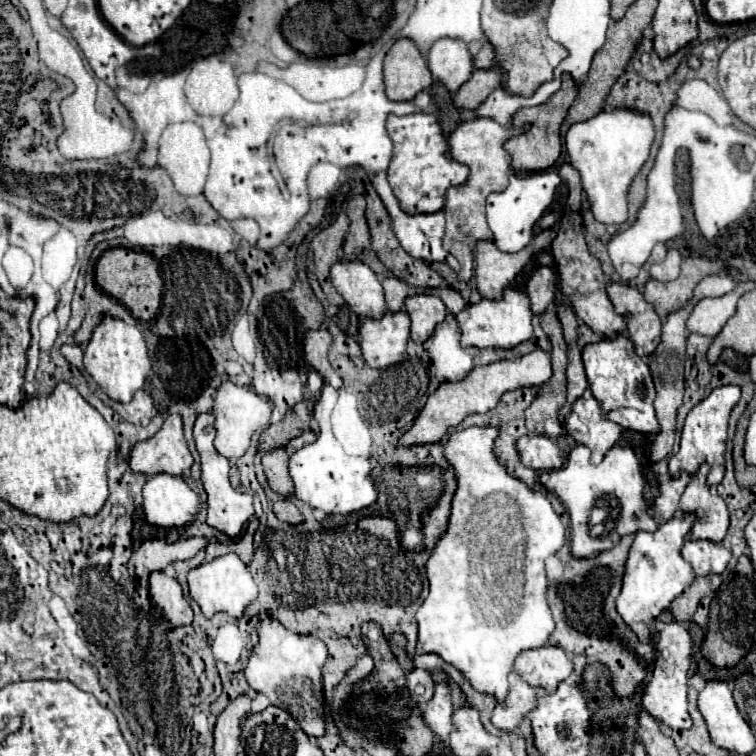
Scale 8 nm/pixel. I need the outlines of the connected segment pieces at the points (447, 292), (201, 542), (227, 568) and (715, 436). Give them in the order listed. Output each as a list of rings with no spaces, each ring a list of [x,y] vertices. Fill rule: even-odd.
[[[441,288],[441,300],[445,302],[445,306],[447,306],[447,310],[451,314],[457,314],[457,312],[461,312],[467,306],[465,300],[461,298],[461,294],[455,292],[453,288]]]
[[[193,536],[179,542],[165,542],[164,539],[148,539],[144,541],[139,550],[134,550],[128,565],[128,572],[137,578],[147,578],[155,570],[165,570],[165,566],[177,560],[189,560],[199,550],[209,544],[209,538]]]
[[[225,554],[213,562],[203,562],[187,574],[189,598],[195,600],[205,618],[211,618],[217,612],[227,612],[233,618],[241,618],[247,604],[257,598],[257,584],[253,582],[247,566],[239,560],[237,554]]]
[[[721,386],[715,388],[707,398],[703,398],[697,406],[693,406],[685,418],[683,434],[681,434],[681,448],[677,454],[669,460],[669,472],[673,478],[679,476],[679,472],[695,474],[703,462],[711,466],[707,484],[717,486],[725,476],[725,442],[727,442],[727,422],[729,414],[733,410],[733,404],[737,404],[741,396],[741,388],[737,386]]]

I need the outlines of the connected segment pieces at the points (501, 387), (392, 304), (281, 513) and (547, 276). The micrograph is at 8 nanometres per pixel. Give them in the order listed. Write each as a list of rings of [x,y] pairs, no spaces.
[[[541,348],[517,358],[517,360],[501,360],[487,366],[473,368],[463,380],[459,382],[443,382],[429,398],[419,416],[415,418],[413,426],[399,438],[401,446],[413,446],[413,444],[433,444],[443,438],[447,428],[459,426],[461,420],[469,414],[483,414],[497,406],[499,398],[507,390],[523,388],[523,386],[539,386],[551,378],[551,360],[549,354],[545,354]]]
[[[385,278],[383,280],[385,288],[385,300],[387,300],[387,310],[389,312],[399,312],[405,298],[409,296],[409,286],[397,278]]]
[[[289,498],[275,502],[273,510],[281,522],[287,522],[287,524],[301,524],[303,522],[303,514],[297,510],[297,506]]]
[[[547,266],[535,270],[526,282],[525,292],[531,300],[533,314],[541,314],[555,298],[557,292],[556,273]]]

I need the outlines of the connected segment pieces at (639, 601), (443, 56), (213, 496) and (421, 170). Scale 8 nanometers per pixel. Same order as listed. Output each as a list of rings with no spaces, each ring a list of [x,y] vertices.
[[[693,514],[673,516],[671,520],[663,522],[655,532],[635,534],[635,542],[625,564],[623,588],[617,598],[617,612],[621,614],[625,624],[639,636],[641,642],[649,640],[649,624],[665,608],[669,608],[669,604],[695,580],[693,568],[681,556],[681,546],[685,544],[685,538],[689,536],[695,520],[697,516]]]
[[[443,38],[437,40],[427,54],[427,68],[449,92],[457,92],[465,80],[469,80],[473,68],[473,56],[465,42]]]
[[[211,412],[199,414],[195,420],[195,428],[193,428],[193,436],[197,442],[197,450],[201,456],[201,480],[205,486],[205,492],[209,496],[207,504],[209,504],[209,514],[207,514],[207,524],[217,528],[219,532],[227,534],[229,538],[239,536],[239,532],[243,530],[245,522],[253,516],[253,496],[251,494],[241,494],[237,492],[231,482],[229,482],[229,472],[227,472],[227,458],[221,456],[215,446],[213,446],[213,438],[215,438],[215,416]]]
[[[409,114],[387,118],[387,132],[393,140],[393,160],[387,170],[389,184],[393,188],[399,206],[407,214],[427,214],[443,208],[445,190],[457,184],[463,184],[469,176],[469,168],[455,160],[447,158],[447,140],[441,132],[439,120],[435,114]]]

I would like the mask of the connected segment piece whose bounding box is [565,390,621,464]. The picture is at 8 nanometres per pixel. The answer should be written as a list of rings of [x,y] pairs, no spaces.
[[[585,390],[583,396],[571,406],[571,414],[565,418],[565,428],[579,444],[591,450],[593,464],[599,464],[605,452],[621,436],[621,426],[603,416],[599,402],[591,396],[591,390]]]

